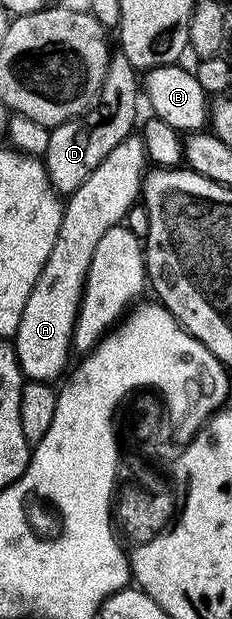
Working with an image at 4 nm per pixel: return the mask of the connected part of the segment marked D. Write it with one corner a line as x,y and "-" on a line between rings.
121,50
112,51
111,61
105,70
105,82
99,91
97,103
86,114
67,120
50,129
48,134
48,148
41,156
46,165
48,180
60,197
66,198
76,192
97,170
100,162
125,137
132,135
135,124
135,111
141,104
141,80
137,69
125,58

